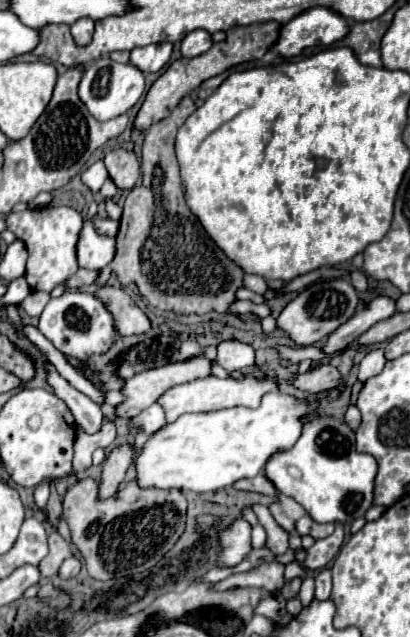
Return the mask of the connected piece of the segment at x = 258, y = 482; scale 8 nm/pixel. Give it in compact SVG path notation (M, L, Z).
M260 472L260 474L254 476L254 478L238 480L238 482L234 484L234 488L238 488L238 490L250 490L250 492L260 492L260 494L268 494L268 496L278 496L276 486L264 476L264 472Z

